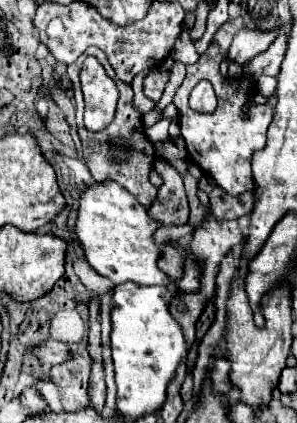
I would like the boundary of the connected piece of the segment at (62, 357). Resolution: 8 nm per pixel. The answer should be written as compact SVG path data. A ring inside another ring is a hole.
M45 341L45 345L33 347L31 351L39 357L39 361L45 367L53 367L53 365L65 363L65 361L69 361L73 357L71 349L65 343L59 343L59 341Z

